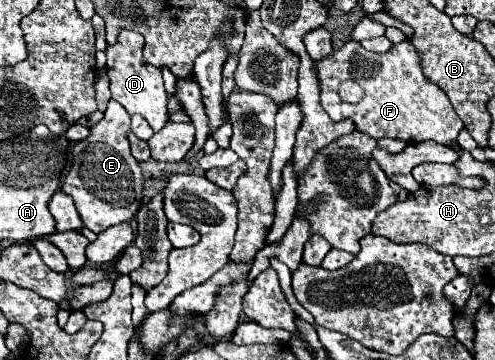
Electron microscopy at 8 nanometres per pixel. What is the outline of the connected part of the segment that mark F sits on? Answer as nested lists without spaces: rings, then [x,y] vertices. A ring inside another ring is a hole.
[[[408,40],[398,46],[392,46],[384,54],[368,52],[358,42],[346,42],[340,50],[316,62],[316,72],[322,88],[320,102],[328,116],[332,120],[350,118],[360,132],[372,138],[402,138],[408,144],[434,140],[438,144],[450,146],[464,128],[448,96],[436,84],[428,82],[422,74],[420,58]],[[340,76],[348,76],[362,84],[366,96],[356,106],[340,102]]]

